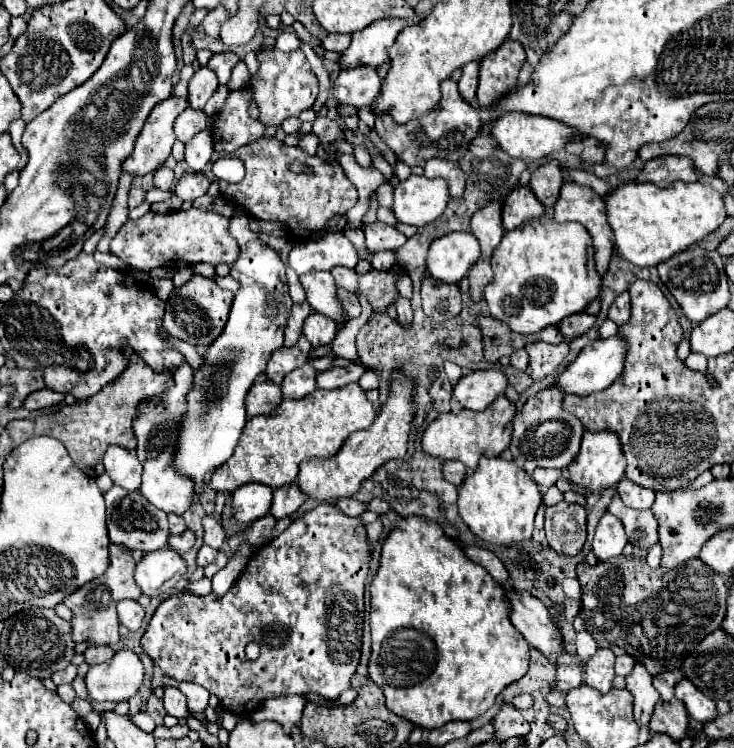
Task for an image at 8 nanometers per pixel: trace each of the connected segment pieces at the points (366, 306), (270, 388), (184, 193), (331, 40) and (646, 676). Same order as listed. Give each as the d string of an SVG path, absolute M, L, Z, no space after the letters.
M359 293L357 297L362 307L362 313L359 317L350 319L346 327L337 333L335 339L331 343L331 350L336 358L344 358L358 363L359 365L364 365L358 357L355 339L360 329L369 319L372 313L372 307L363 294Z
M268 381L254 383L248 391L248 397L246 397L248 417L270 415L282 403L282 399L284 399L284 395L280 391L280 385L268 383Z
M192 173L192 175L184 175L178 183L176 183L176 189L174 193L182 199L182 201L190 201L194 203L194 199L202 197L208 193L208 185L210 181L200 175L200 173Z
M328 35L328 37L324 37L324 41L322 41L322 45L324 45L324 49L326 51L346 51L348 49L348 43L350 43L350 39L352 39L352 35Z
M636 663L632 673L626 677L626 689L632 693L634 697L634 715L636 715L636 723L640 723L642 727L648 727L650 715L654 711L654 705L658 701L658 691L652 685L652 677L650 673Z

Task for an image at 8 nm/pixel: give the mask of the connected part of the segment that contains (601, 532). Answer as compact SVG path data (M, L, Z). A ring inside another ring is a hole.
M606 512L600 519L594 535L594 554L598 561L608 561L622 553L626 545L626 534L622 522L614 515Z

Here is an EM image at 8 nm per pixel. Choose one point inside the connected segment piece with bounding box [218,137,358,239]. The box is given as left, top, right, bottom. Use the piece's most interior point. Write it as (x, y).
(306, 202)

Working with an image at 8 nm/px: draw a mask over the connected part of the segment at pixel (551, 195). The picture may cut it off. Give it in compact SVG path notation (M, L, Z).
M550 159L550 161L544 161L534 173L532 173L532 179L530 179L530 189L534 191L534 195L538 197L538 201L552 209L556 199L558 199L558 193L560 193L560 187L564 183L564 175L562 175L562 167L556 159Z

